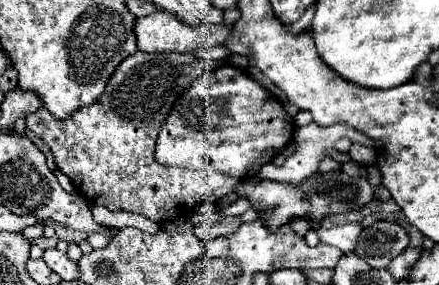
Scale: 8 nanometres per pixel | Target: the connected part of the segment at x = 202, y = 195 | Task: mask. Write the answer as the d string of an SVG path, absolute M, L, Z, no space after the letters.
M137 52L135 56L127 56L121 66L109 78L105 92L97 102L87 108L75 110L71 116L57 120L47 108L39 108L37 112L27 116L27 128L35 132L53 152L55 162L63 174L67 174L73 186L81 192L81 196L93 206L105 206L113 212L135 212L157 224L185 218L199 210L199 206L207 202L219 202L223 196L235 192L239 178L221 174L221 172L201 172L201 170L185 170L175 166L163 166L155 160L155 142L161 126L167 122L171 108L193 80L201 74L217 68L213 62L201 60L195 54L173 54L173 52Z

